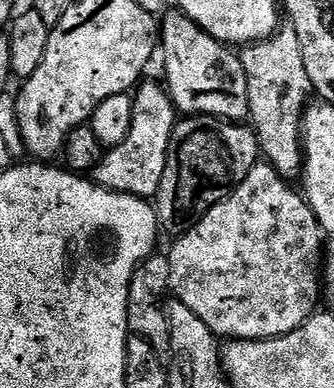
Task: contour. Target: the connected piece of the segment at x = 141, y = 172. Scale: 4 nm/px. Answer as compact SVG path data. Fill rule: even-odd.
M146 84L138 93L133 93L132 126L125 129L126 137L111 152L109 149L100 166L93 170L92 179L100 187L129 196L157 197L160 181L164 178L164 166L168 162L168 146L174 125L180 119L169 91L158 84Z

